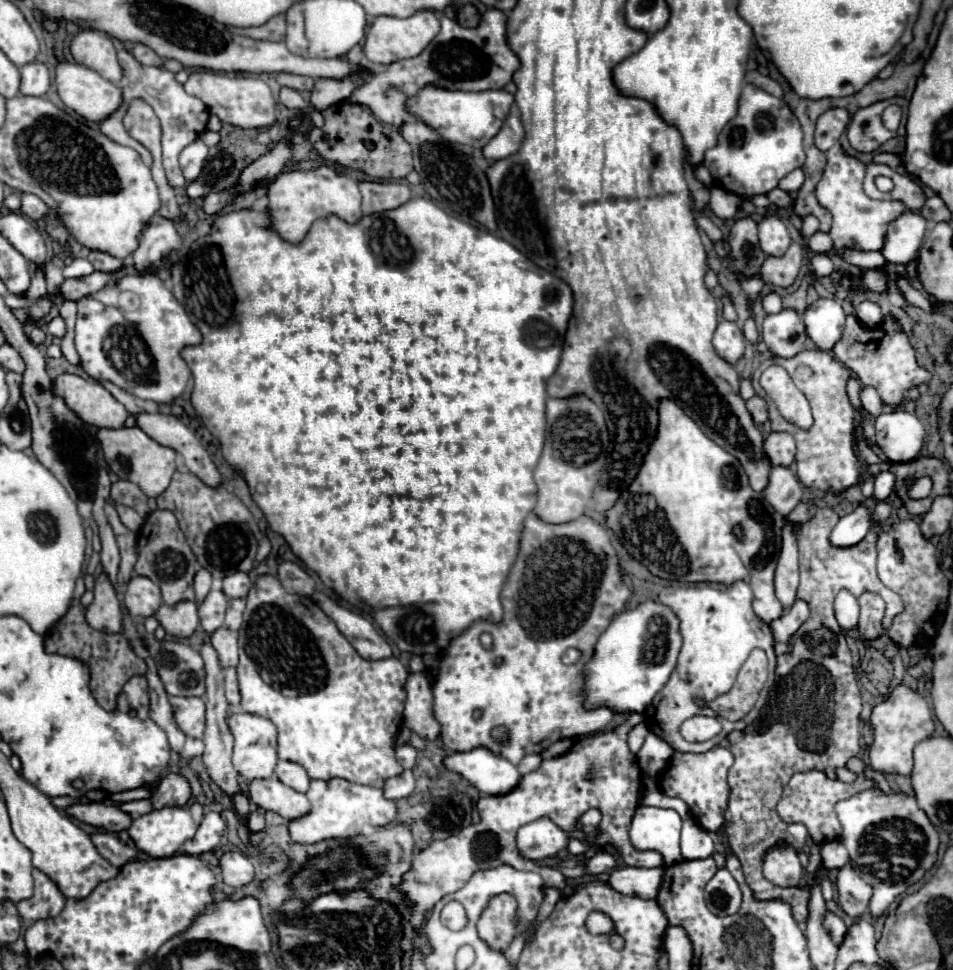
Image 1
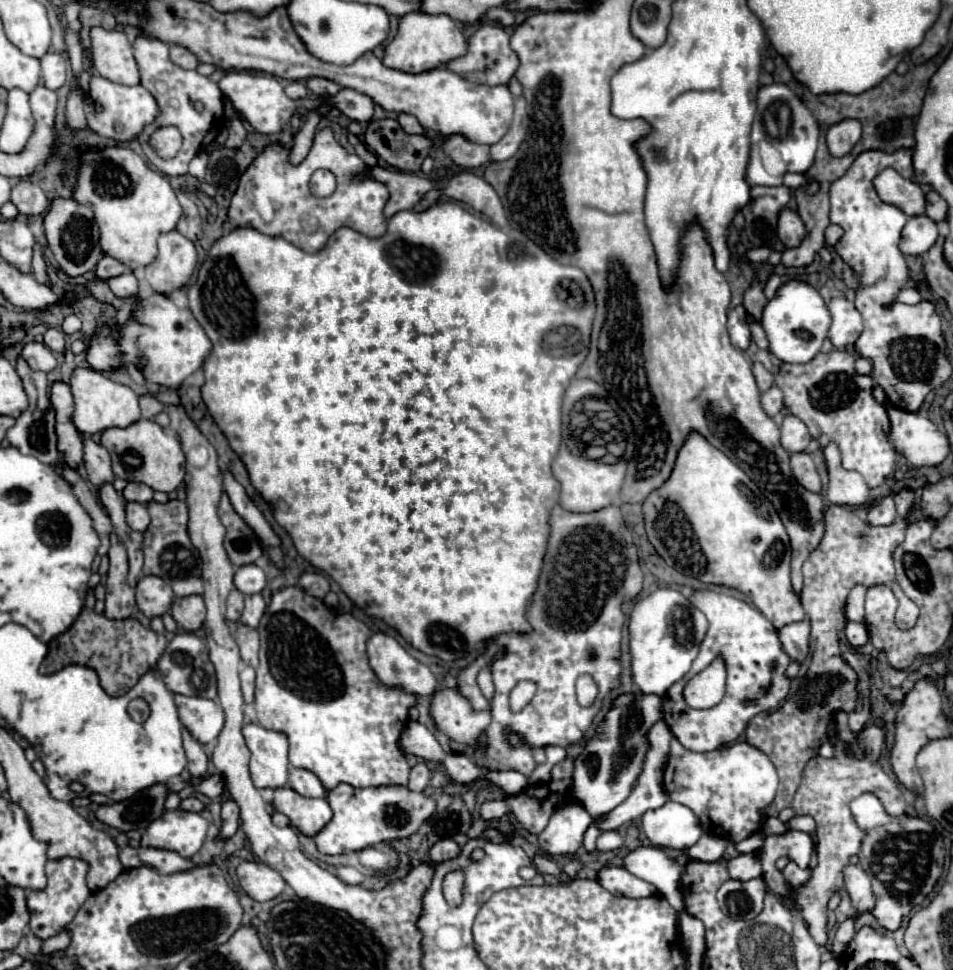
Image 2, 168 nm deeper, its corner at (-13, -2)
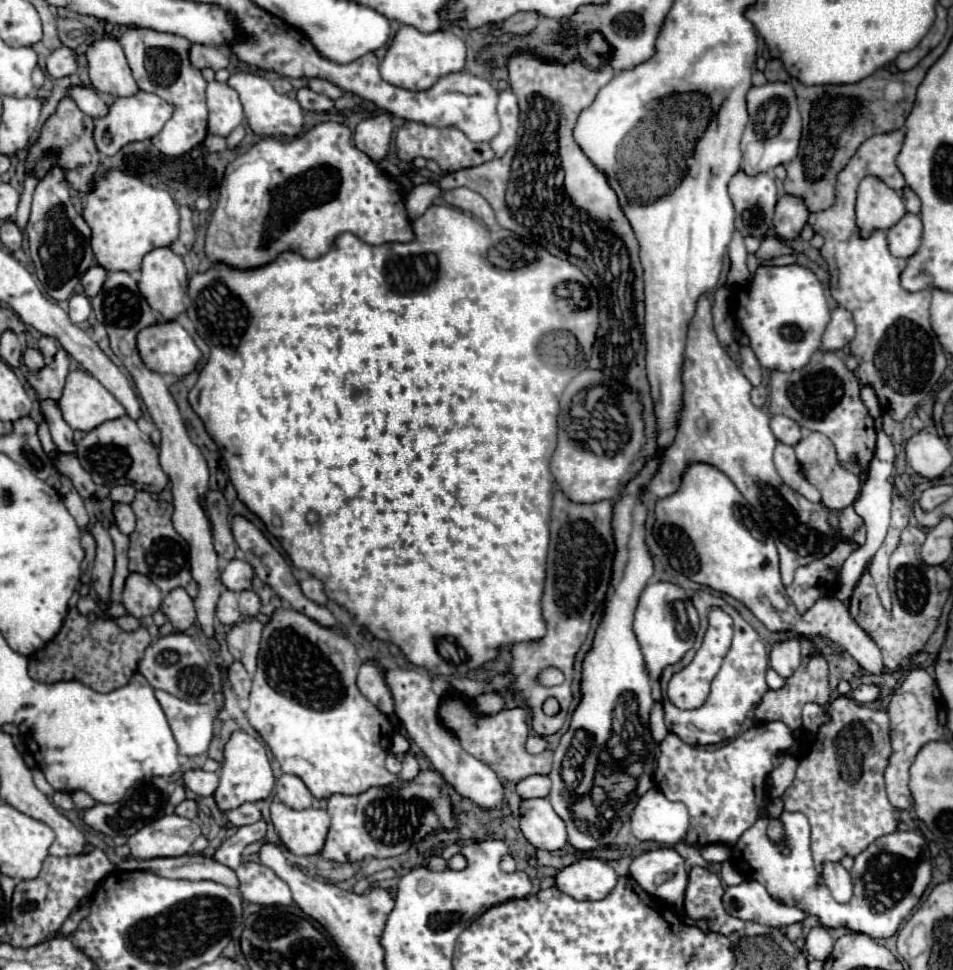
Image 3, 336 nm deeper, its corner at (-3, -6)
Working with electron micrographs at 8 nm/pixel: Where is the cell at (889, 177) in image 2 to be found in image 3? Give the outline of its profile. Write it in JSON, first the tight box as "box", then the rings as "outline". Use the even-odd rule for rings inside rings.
{"box":[855,176,905,238],"outline":[[[875,176],[861,180],[857,190],[855,218],[861,238],[869,238],[875,230],[889,230],[905,214],[903,198]]]}

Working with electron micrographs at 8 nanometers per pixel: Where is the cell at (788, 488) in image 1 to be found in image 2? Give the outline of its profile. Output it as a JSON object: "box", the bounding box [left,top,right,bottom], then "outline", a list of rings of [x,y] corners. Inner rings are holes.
{"box":[791,452,821,492],"outline":[[[805,452],[791,454],[791,472],[795,480],[809,492],[821,492],[821,480],[813,460]]]}

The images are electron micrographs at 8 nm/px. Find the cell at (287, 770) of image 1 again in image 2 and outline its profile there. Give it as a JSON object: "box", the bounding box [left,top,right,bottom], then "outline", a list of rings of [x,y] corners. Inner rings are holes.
{"box":[287,768,325,798],"outline":[[[291,768],[289,770],[289,780],[287,786],[293,788],[295,792],[299,792],[301,796],[309,796],[309,798],[323,798],[325,796],[325,788],[321,784],[321,780],[303,768]]]}

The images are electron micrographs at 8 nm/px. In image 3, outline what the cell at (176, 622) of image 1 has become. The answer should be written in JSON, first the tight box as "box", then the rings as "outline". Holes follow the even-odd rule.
{"box":[161,588,197,632],"outline":[[[175,588],[163,598],[161,610],[169,618],[169,622],[181,632],[189,630],[195,624],[195,618],[197,618],[193,600],[183,588]]]}

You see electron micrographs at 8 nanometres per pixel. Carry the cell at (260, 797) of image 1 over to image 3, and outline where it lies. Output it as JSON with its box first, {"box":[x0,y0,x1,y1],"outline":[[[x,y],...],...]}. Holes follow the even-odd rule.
{"box":[271,800,329,856],"outline":[[[279,800],[271,804],[271,822],[281,842],[297,856],[311,856],[323,850],[329,830],[329,814],[323,808],[293,810]]]}

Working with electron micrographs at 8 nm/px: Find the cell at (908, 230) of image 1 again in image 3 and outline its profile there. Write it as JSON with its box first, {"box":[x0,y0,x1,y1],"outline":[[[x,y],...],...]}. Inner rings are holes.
{"box":[887,214,923,258],"outline":[[[905,214],[889,232],[887,232],[887,240],[889,240],[889,250],[891,254],[899,256],[899,258],[909,258],[917,252],[919,244],[921,244],[921,234],[923,234],[923,224],[921,218],[917,214]]]}

